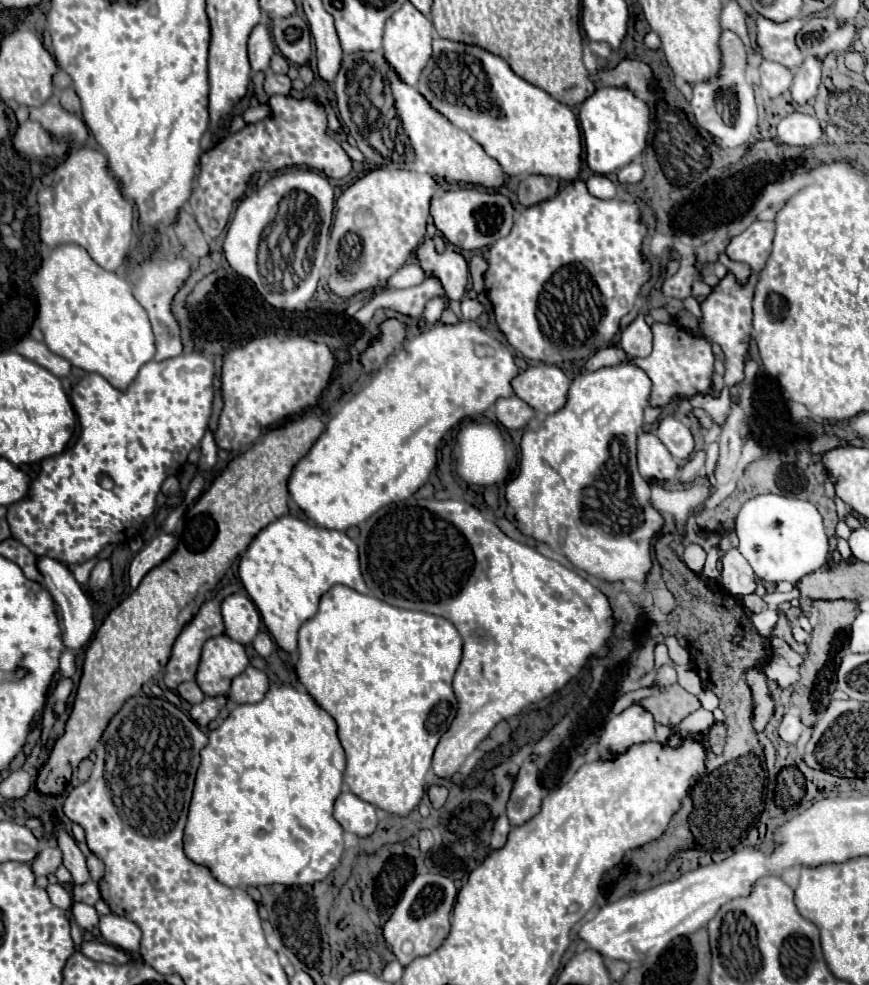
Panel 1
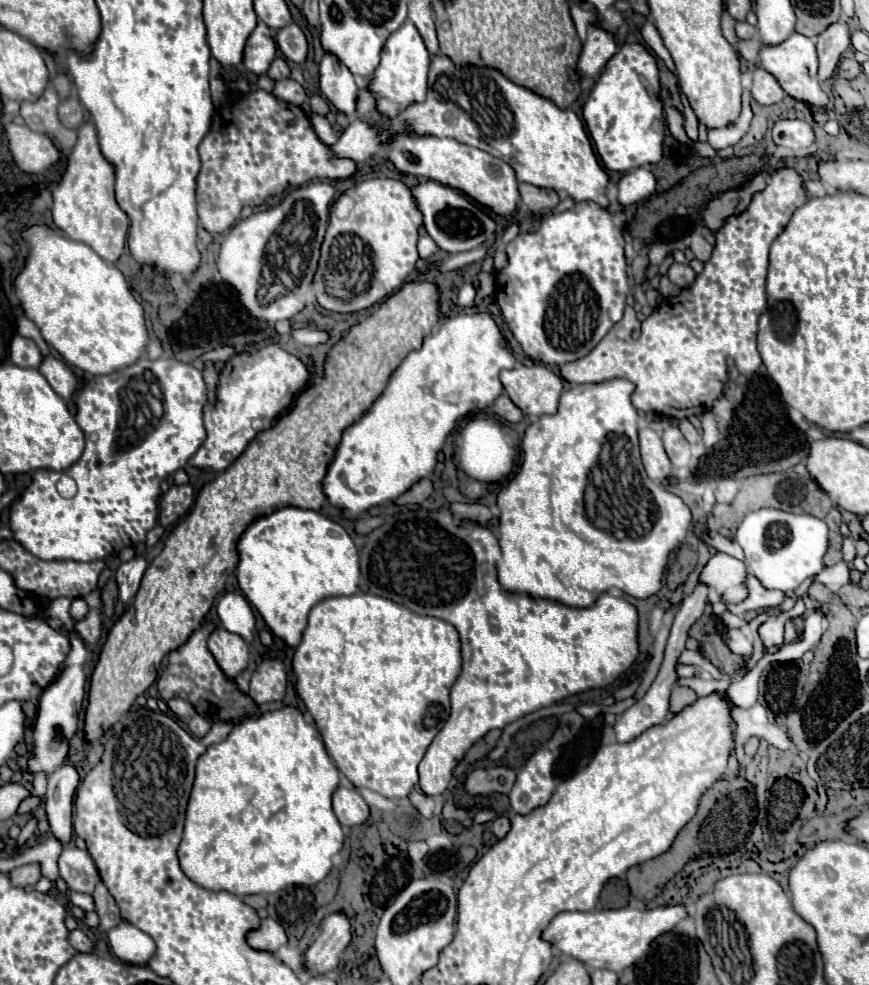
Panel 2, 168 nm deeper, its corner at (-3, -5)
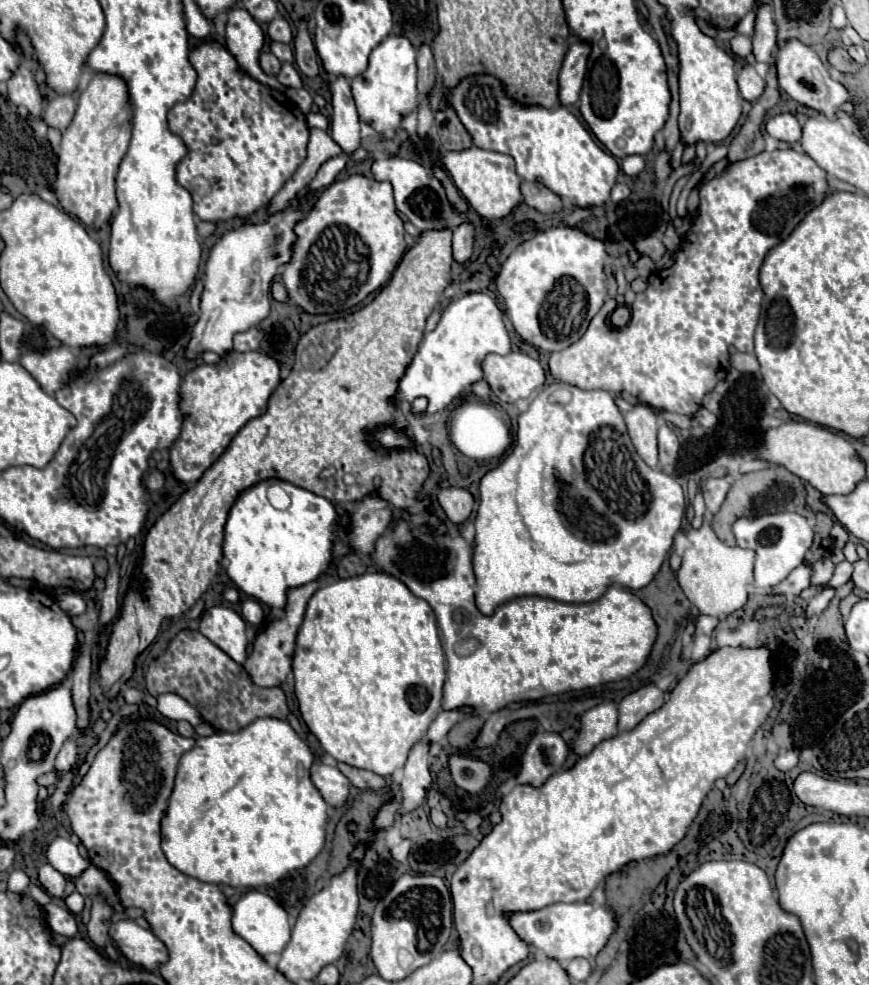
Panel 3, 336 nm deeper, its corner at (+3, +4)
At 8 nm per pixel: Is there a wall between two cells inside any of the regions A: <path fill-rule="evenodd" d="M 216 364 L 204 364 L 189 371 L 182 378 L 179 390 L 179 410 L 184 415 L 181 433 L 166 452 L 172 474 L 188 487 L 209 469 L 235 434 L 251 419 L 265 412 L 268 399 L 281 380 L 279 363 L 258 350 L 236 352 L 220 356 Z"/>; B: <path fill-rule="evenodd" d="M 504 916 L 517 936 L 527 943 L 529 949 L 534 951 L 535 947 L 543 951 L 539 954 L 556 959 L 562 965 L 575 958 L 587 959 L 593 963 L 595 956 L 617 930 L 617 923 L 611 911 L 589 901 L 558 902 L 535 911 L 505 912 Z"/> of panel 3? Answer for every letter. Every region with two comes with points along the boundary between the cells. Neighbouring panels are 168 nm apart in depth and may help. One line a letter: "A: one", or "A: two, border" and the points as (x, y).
A: one
B: one

